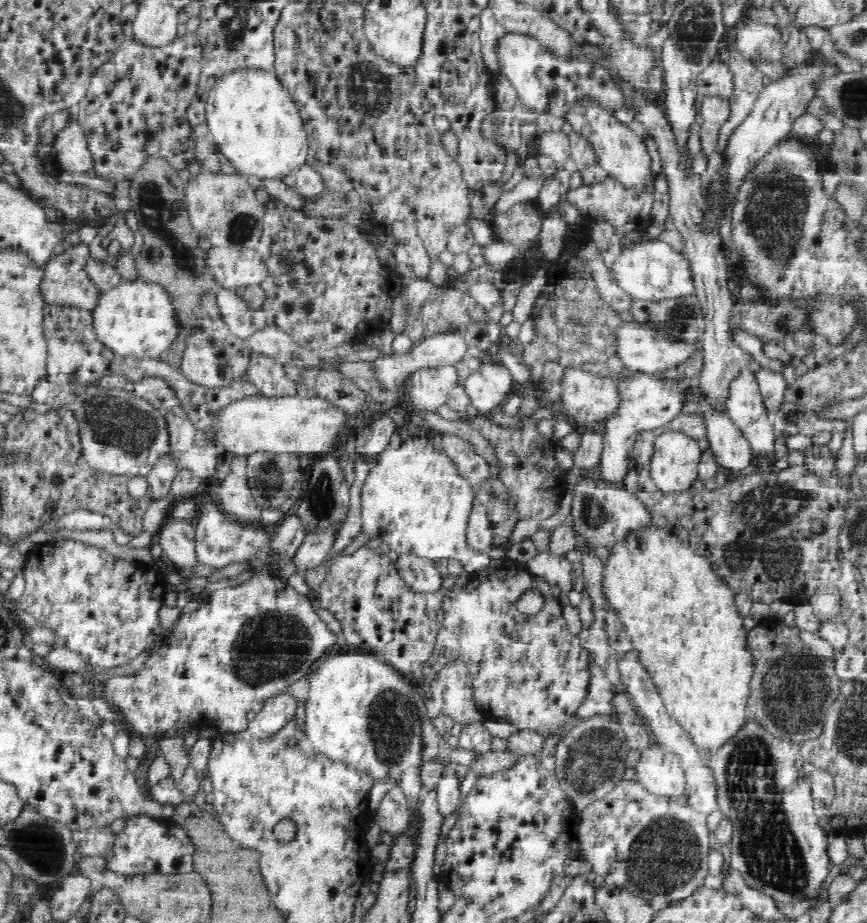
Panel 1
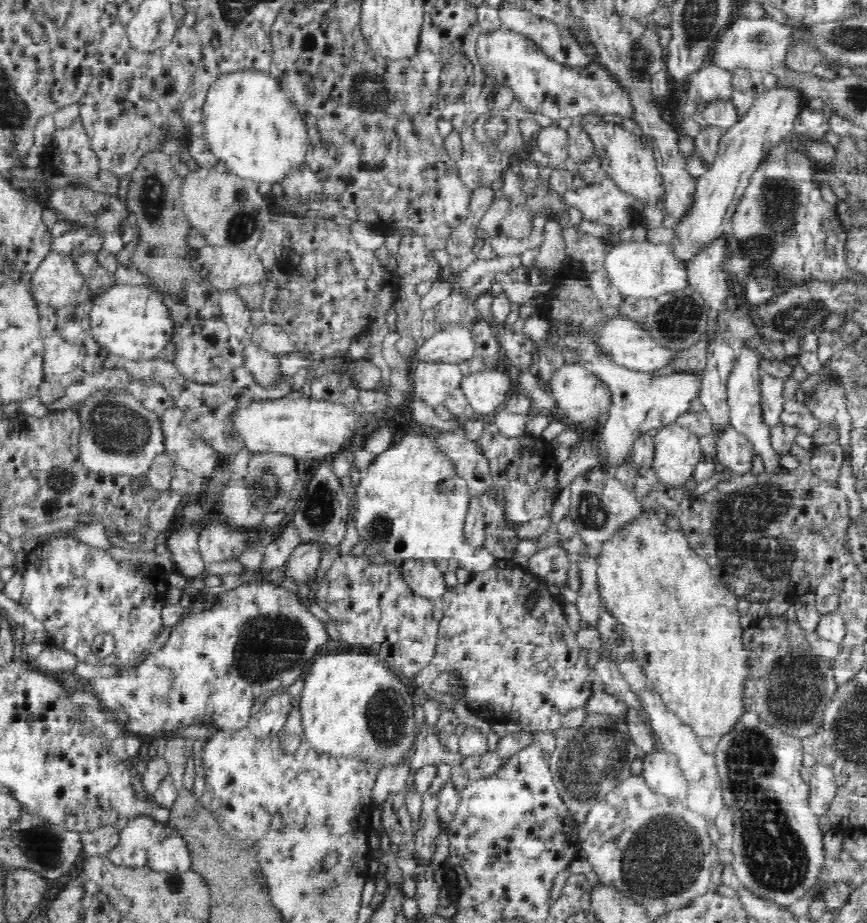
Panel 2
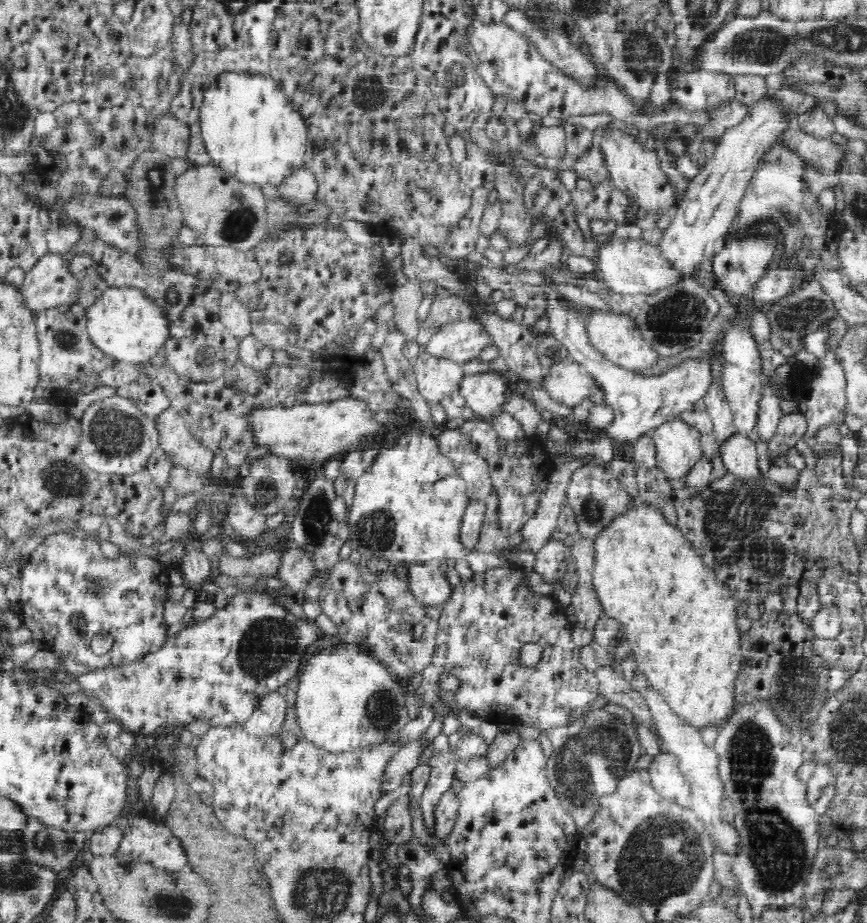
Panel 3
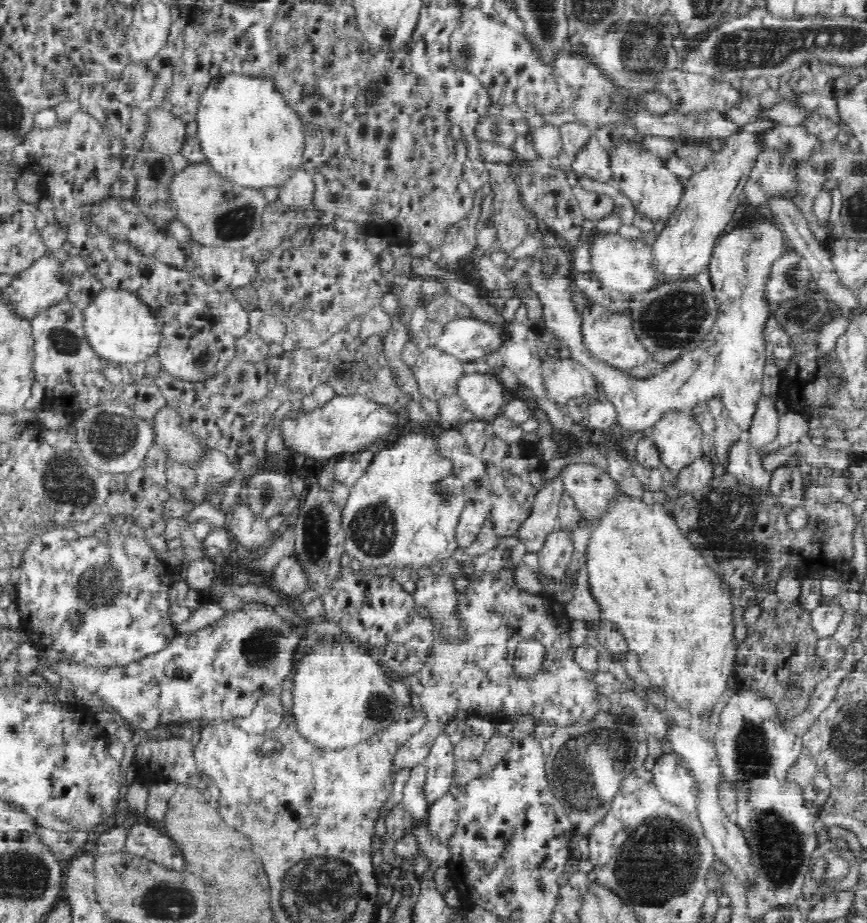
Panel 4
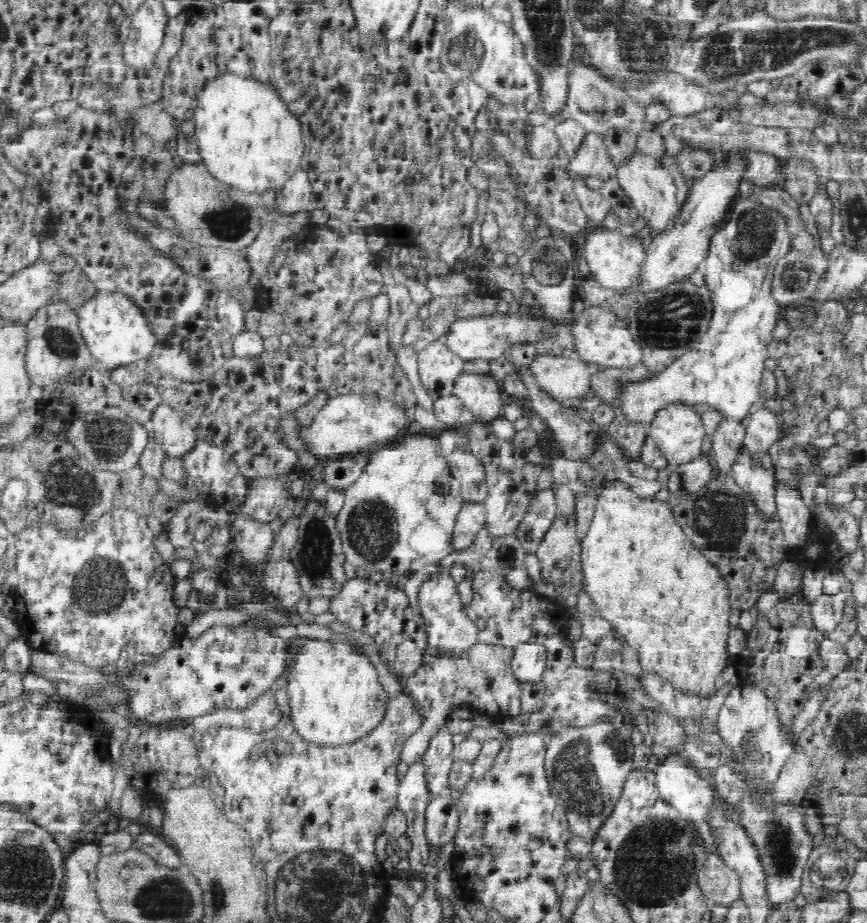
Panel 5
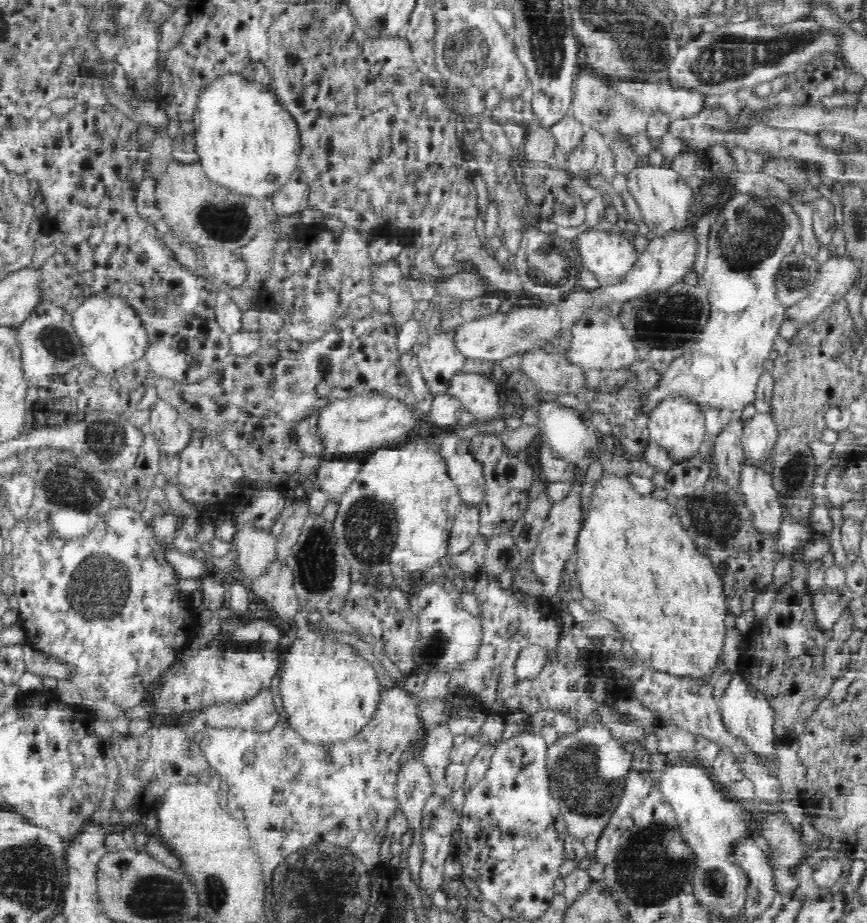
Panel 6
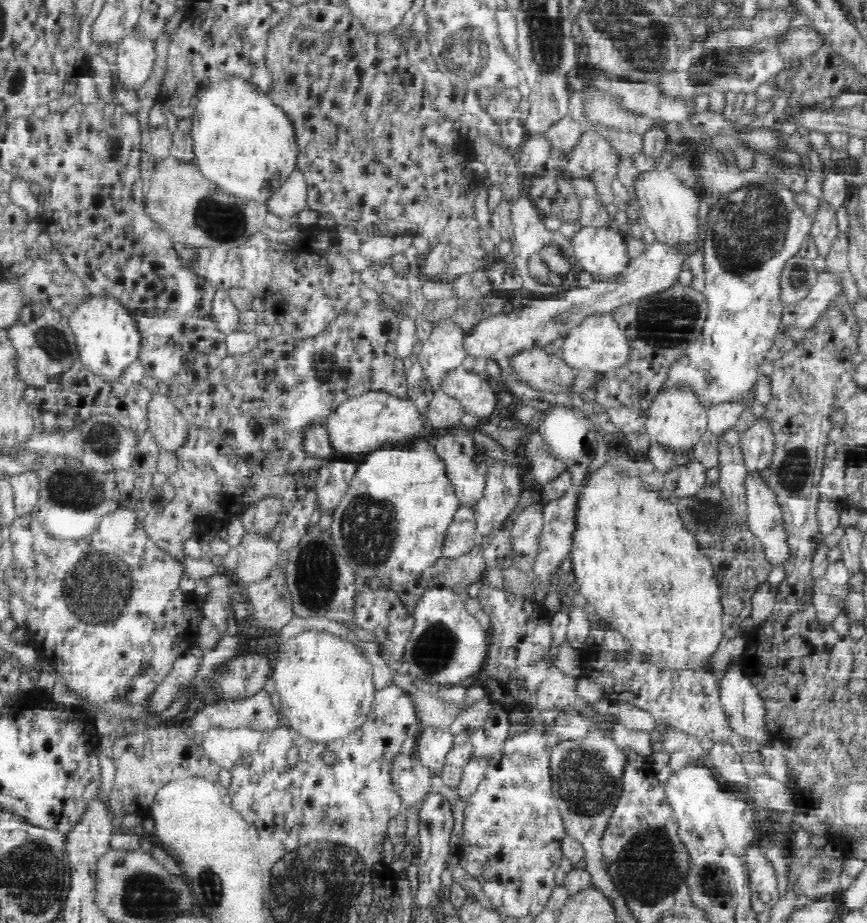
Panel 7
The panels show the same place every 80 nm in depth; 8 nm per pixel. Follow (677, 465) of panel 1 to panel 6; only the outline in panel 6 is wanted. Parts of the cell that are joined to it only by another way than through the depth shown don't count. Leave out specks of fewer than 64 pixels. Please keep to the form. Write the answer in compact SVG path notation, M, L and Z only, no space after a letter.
M686 395L662 397L649 412L647 429L649 440L665 448L676 459L676 462L705 453L708 447L709 438L704 409L702 405Z

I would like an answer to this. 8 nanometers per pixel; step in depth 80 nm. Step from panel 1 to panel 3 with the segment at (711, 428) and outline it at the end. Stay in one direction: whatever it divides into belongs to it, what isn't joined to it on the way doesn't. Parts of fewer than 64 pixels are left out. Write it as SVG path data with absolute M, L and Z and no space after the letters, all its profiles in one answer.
M732 434L726 444L719 448L727 472L742 480L756 480L764 478L762 470L758 468L758 454L755 442L744 434Z

